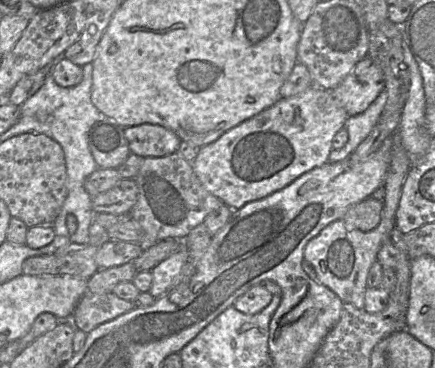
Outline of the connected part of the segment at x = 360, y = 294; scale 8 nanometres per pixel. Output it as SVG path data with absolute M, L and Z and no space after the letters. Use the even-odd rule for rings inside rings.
M394 134L390 165L384 182L386 194L380 224L370 232L361 232L346 227L341 219L336 220L322 229L304 248L304 260L313 266L317 274L317 281L332 290L344 304L364 308L369 270L377 261L377 255L382 245L389 239L392 240L401 190L410 168L411 161L408 153L400 143L398 134Z

